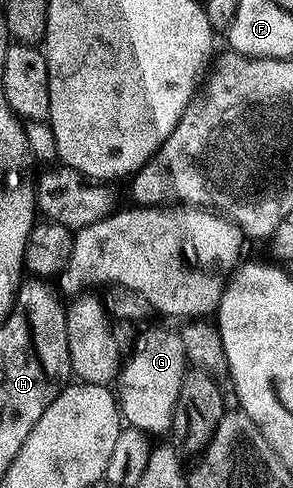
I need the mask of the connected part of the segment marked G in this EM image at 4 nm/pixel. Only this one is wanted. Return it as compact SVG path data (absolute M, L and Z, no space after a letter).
M154 326L137 335L128 351L130 359L121 363L116 379L118 409L127 427L135 426L146 434L162 434L174 425L180 384L188 369L186 349L173 329Z

